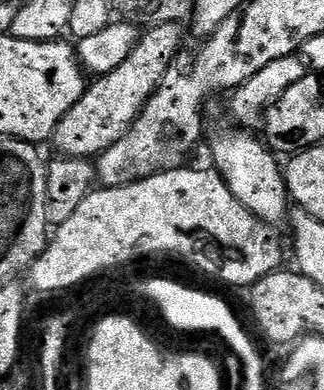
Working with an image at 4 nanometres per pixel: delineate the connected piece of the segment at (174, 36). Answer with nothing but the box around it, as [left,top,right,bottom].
[52,22,183,160]

